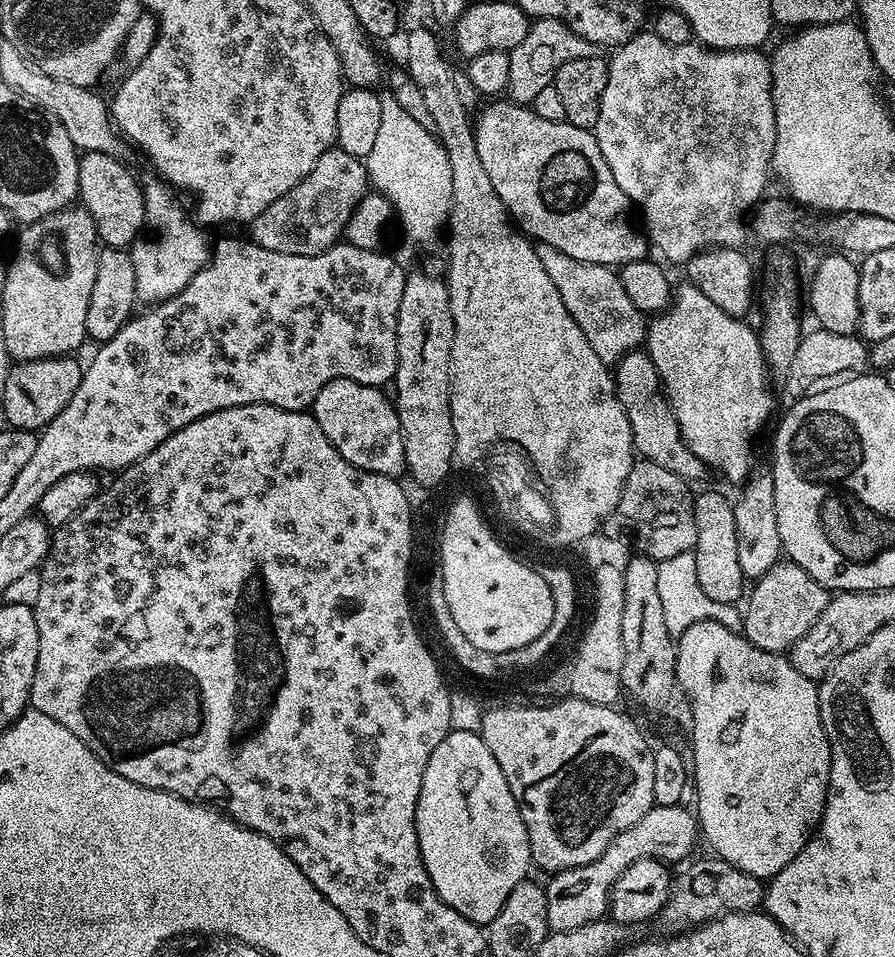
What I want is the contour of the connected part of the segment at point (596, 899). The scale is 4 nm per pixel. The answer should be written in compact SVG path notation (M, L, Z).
M653 806L630 830L622 830L606 846L606 850L594 862L586 866L574 866L561 872L551 873L547 881L546 914L548 926L554 932L569 932L586 926L595 920L605 919L610 908L612 887L631 864L639 860L658 860L669 866L675 866L679 860L687 861L692 847L698 844L698 821L684 806Z

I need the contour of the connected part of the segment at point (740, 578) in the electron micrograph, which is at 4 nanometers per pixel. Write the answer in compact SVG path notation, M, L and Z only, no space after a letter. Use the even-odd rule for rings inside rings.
M704 492L701 496L699 493L693 499L692 505L694 506L696 529L698 530L694 549L696 565L698 566L698 586L702 586L706 598L714 598L714 602L736 604L739 601L739 596L745 595L746 578L742 574L741 564L738 563L738 534L734 526L734 503L731 499L727 500L720 492Z

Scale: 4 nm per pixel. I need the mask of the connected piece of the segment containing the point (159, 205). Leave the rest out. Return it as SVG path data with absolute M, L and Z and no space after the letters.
M152 178L149 184L143 185L143 189L146 231L130 251L134 262L137 301L141 305L151 306L178 294L187 286L190 278L194 278L194 274L206 267L210 259L210 244L208 248L205 229L189 213L189 217L184 213L183 206L172 197L173 189L167 183Z

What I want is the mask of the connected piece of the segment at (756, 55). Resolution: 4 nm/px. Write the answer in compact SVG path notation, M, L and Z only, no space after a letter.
M644 30L619 45L608 60L608 81L606 90L602 90L602 110L598 110L598 122L594 129L596 141L602 150L602 158L606 158L606 166L610 166L610 174L614 174L614 182L618 182L622 194L628 196L638 216L640 211L640 216L644 219L642 228L651 247L655 251L657 248L666 259L673 260L680 266L687 265L692 256L706 252L709 248L743 249L744 239L749 239L750 228L746 223L746 217L765 195L764 187L768 184L776 141L776 103L772 101L772 66L769 57L765 53L763 56L762 53L763 51L754 48L717 50L706 48L699 42L671 45L670 42L656 36L654 31Z

